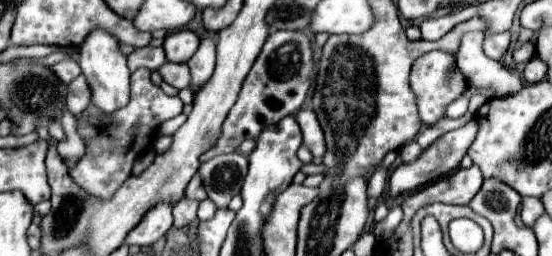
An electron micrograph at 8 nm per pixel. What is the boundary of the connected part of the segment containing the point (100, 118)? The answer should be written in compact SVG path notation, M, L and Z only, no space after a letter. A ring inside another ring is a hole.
M139 68L131 74L131 100L125 108L113 112L113 114L99 114L99 110L91 104L85 112L81 112L81 120L95 126L97 134L87 140L85 156L69 168L69 176L75 180L77 186L81 186L91 196L97 196L101 200L109 200L117 188L131 176L133 162L137 156L151 144L153 134L161 126L161 122L181 114L183 102L179 96L167 96L159 86L155 86L149 78L147 68ZM99 122L107 122L105 126L99 126ZM97 142L97 144L93 144Z

